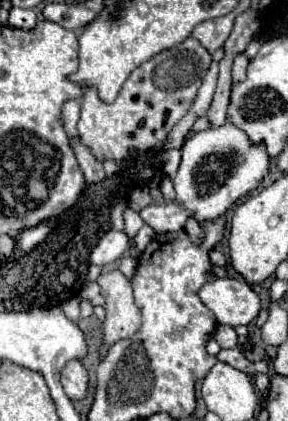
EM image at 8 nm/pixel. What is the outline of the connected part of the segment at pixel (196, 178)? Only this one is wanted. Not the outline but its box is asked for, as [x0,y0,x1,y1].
[141,123,269,233]

